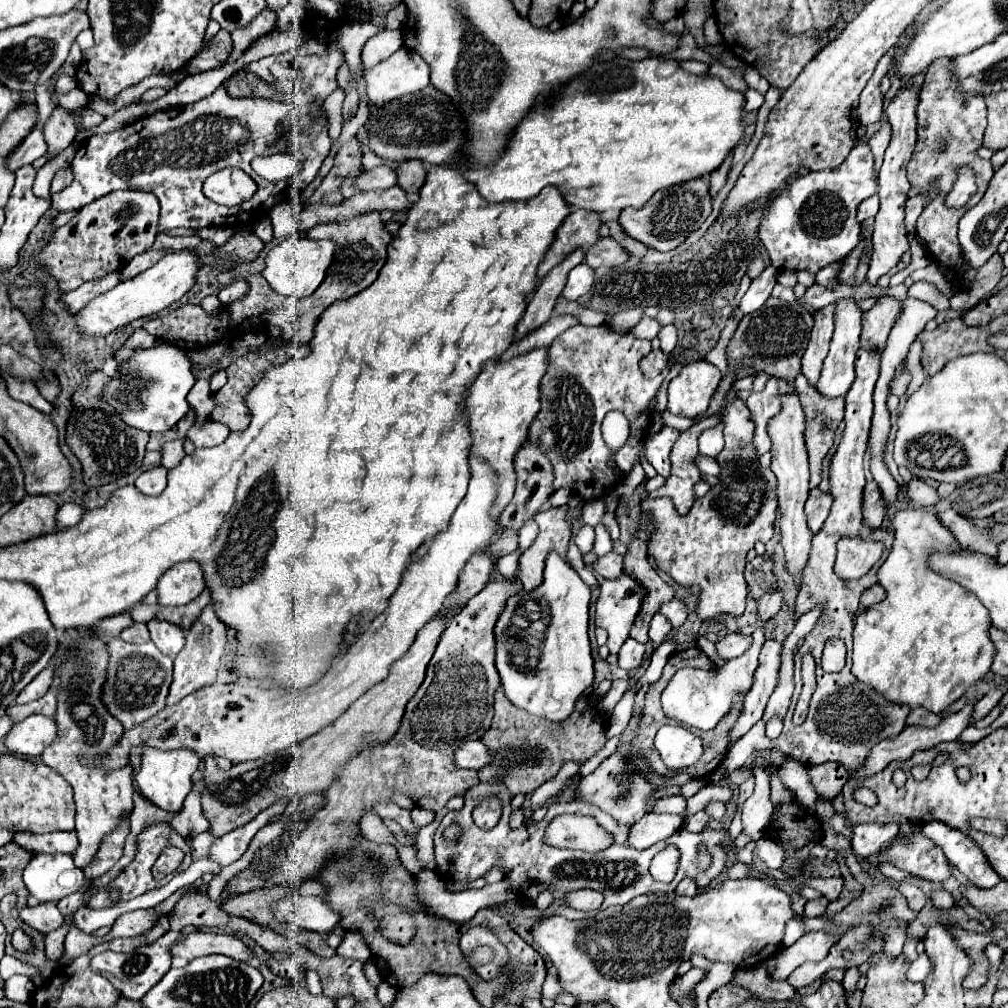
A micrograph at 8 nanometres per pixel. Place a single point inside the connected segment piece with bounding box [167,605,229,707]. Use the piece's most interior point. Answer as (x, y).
(198, 664)

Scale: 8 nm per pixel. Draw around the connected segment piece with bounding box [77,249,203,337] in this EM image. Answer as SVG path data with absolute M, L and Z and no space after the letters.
M181 249L181 251L167 253L151 269L139 273L133 279L121 281L115 289L107 291L103 297L93 299L85 309L79 311L77 325L87 335L97 337L97 335L107 335L133 319L159 313L165 307L169 307L171 303L179 301L185 293L189 293L189 289L197 281L197 273L201 271L201 267L203 267L201 257L193 249Z

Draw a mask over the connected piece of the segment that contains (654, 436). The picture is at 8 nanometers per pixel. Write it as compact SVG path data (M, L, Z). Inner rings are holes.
M663 427L657 433L651 433L645 441L645 459L657 469L659 475L669 477L669 451L680 435L673 427Z

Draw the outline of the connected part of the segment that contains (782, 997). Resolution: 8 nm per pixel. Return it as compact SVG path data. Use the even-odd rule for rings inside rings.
M755 965L749 969L737 969L733 981L745 987L753 995L761 999L775 999L775 1001L791 1001L797 995L797 989L791 987L787 981L771 981L767 969L763 965Z

